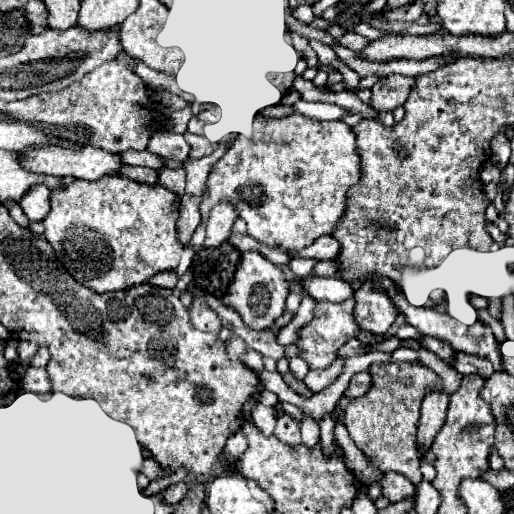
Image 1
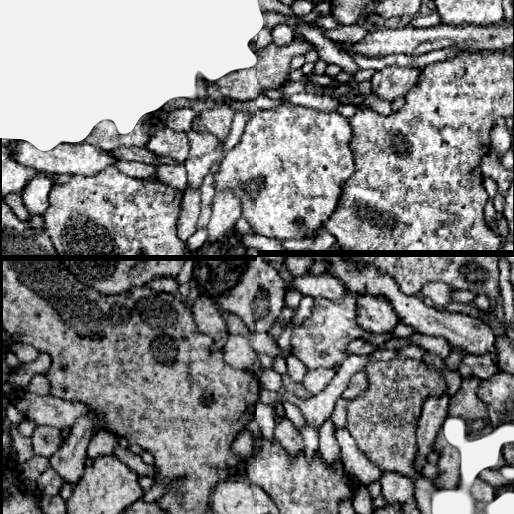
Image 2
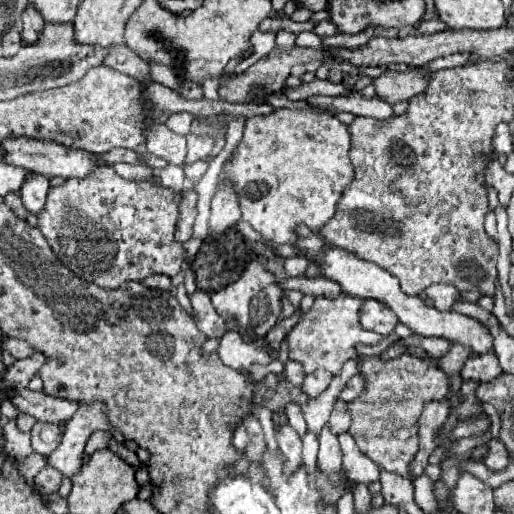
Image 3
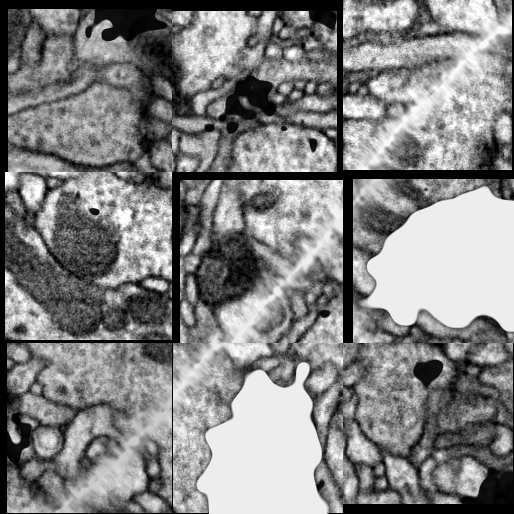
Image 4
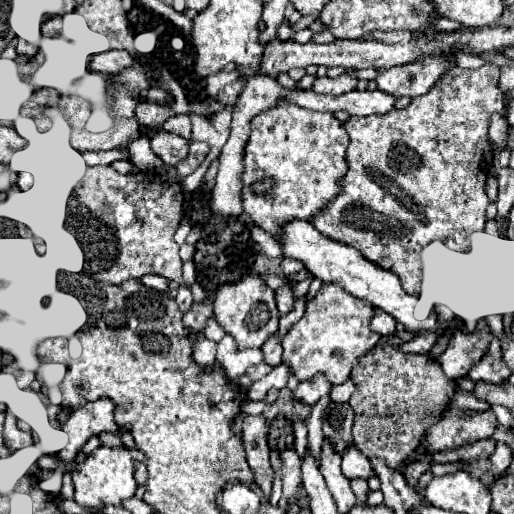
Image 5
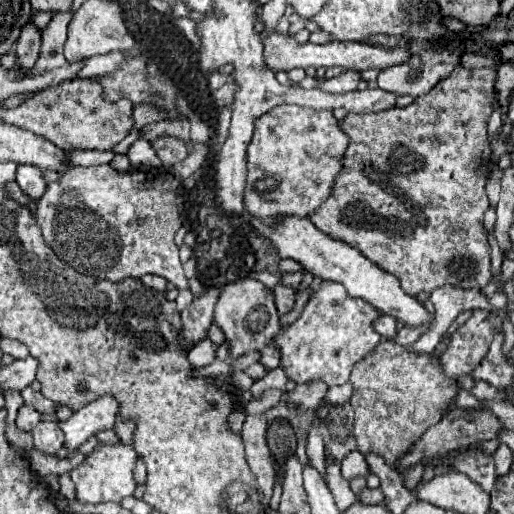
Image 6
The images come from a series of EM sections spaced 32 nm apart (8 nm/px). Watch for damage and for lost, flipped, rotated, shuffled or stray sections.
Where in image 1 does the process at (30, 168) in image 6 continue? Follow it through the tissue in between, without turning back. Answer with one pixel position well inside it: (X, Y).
(36, 203)

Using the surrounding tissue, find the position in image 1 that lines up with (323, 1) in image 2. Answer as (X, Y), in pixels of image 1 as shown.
(324, 8)

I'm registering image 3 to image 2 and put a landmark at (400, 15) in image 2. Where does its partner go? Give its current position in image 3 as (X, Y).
(401, 22)

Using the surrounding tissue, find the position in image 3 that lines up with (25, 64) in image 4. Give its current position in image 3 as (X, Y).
(23, 50)

